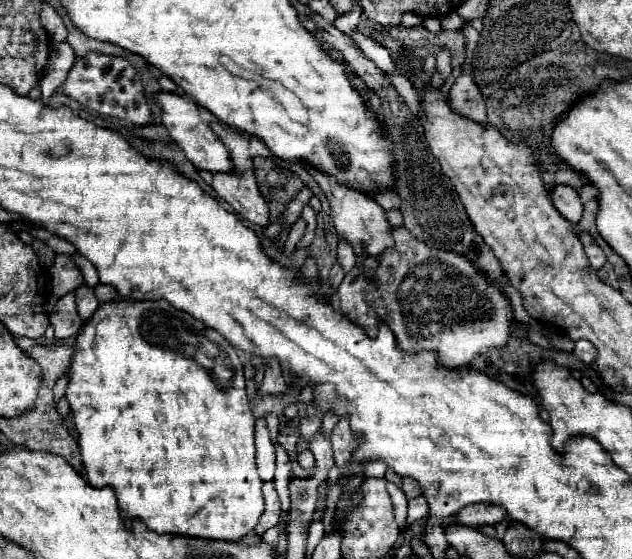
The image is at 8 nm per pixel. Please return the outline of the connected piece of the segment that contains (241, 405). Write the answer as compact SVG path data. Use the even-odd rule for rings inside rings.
M138 301L138 303L104 303L92 319L84 325L82 333L76 339L74 361L70 365L70 385L66 389L66 399L74 413L74 423L78 431L80 455L86 471L86 479L92 487L112 487L118 497L120 515L126 527L132 525L134 519L142 521L150 531L184 535L184 537L202 537L214 541L240 541L246 533L250 533L260 515L264 513L264 495L262 495L262 479L256 469L256 449L254 449L254 413L250 411L246 397L246 381L240 357L236 349L222 337L218 331L206 327L190 317L188 313L174 309L166 301ZM210 353L220 353L220 387L216 385L210 371Z

